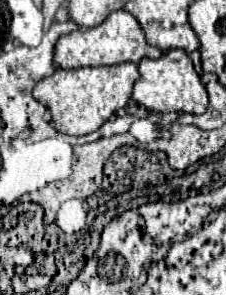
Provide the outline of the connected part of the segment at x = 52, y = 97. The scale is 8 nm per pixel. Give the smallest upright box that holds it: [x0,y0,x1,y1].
[33,62,139,136]

